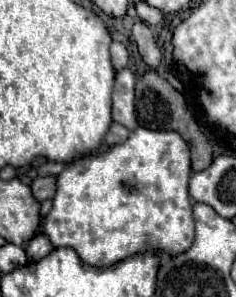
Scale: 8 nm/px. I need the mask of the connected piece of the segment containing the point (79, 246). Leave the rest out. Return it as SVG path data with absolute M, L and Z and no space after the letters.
M137 127L123 143L93 153L57 175L53 209L43 221L43 231L51 239L53 247L71 247L85 263L95 267L113 265L147 249L171 255L183 253L195 239L193 203L187 191L189 177L189 145L177 131L151 131Z

